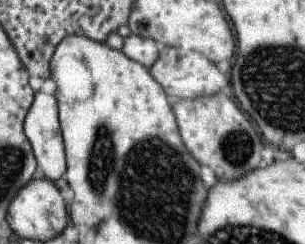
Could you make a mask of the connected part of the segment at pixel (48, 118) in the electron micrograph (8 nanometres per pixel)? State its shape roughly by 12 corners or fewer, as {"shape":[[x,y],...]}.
{"shape":[[36,92],[28,137],[41,174],[68,173],[60,99]]}

